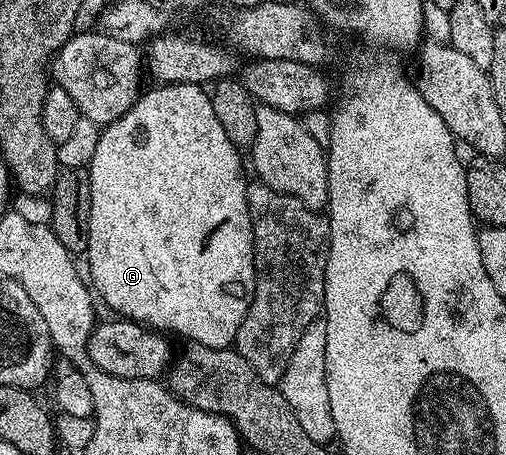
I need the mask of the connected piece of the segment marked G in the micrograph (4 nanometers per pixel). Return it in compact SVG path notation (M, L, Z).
M162 83L154 88L158 89L147 88L127 113L102 129L100 143L96 143L96 155L92 155L90 160L88 172L92 187L92 207L88 247L84 254L84 260L90 264L88 281L100 301L102 296L103 303L108 308L115 309L119 318L137 321L155 331L171 329L172 332L187 337L187 342L196 345L229 349L236 339L236 331L240 331L240 323L254 294L254 232L246 198L248 177L242 174L242 157L238 154L241 152L239 146L228 139L228 131L220 127L220 119L216 119L216 111L212 111L210 94L203 86Z

